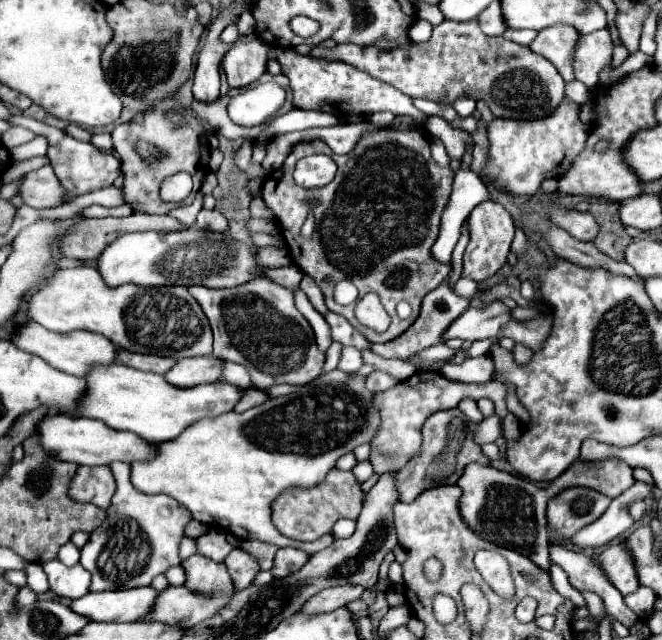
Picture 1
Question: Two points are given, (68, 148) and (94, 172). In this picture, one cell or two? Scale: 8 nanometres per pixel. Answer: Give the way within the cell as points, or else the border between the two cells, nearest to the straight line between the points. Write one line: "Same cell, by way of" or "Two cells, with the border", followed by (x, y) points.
Same cell, by way of (78, 164)

